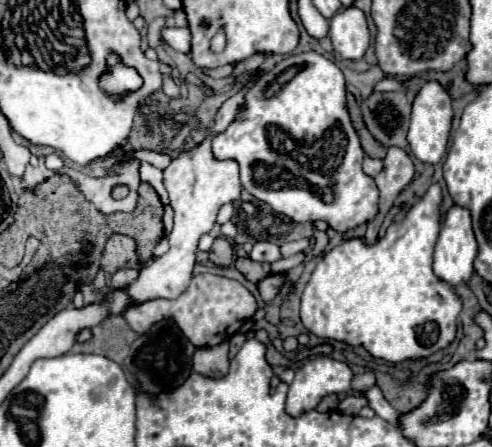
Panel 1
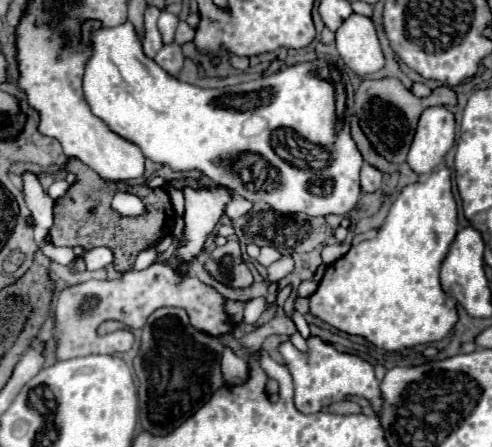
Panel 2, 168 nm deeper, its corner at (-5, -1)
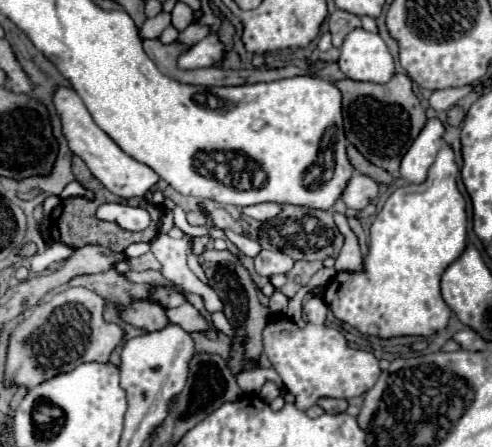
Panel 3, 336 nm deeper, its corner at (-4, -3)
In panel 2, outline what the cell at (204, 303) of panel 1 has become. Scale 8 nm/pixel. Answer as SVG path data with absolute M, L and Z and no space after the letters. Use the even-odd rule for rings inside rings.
M152 264L146 270L140 272L124 272L122 278L118 280L90 280L90 282L82 282L78 286L72 286L64 292L60 292L56 308L54 308L54 326L52 326L52 336L58 344L56 348L56 360L68 360L68 358L76 358L76 356L88 356L88 354L116 354L116 352L128 352L134 344L132 336L128 340L128 332L110 332L100 336L96 332L96 328L104 322L104 320L114 320L114 318L138 318L140 328L144 326L148 314L152 314L154 310L162 308L162 306L178 306L184 308L190 316L190 322L196 330L202 330L210 336L222 336L234 330L234 324L228 324L228 316L224 314L222 306L224 306L226 298L220 296L216 290L208 288L206 284L202 284L198 278L190 278L190 276L180 276L178 272L174 272L170 266L166 264Z

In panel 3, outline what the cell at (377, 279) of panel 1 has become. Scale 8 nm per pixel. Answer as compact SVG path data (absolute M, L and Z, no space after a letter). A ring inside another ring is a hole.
M449 146L439 150L435 164L429 168L423 184L397 188L377 214L371 226L369 252L363 258L363 268L357 272L339 272L323 290L323 300L331 308L337 320L353 326L361 334L377 338L397 336L433 336L443 330L449 322L451 308L445 304L439 292L439 278L445 268L459 258L465 250L467 236L467 214L465 200L457 190L457 164L455 154Z

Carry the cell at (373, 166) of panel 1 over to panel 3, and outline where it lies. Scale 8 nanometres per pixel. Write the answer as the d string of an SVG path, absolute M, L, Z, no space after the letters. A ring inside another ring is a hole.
M355 172L343 192L343 202L353 210L363 210L379 192L379 184L367 174Z

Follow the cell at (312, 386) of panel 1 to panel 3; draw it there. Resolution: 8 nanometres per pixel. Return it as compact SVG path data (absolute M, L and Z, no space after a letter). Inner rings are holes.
M313 296L303 310L307 312L307 326L305 328L297 328L295 322L291 322L285 316L273 316L269 320L269 324L263 330L263 352L267 354L267 358L271 360L273 368L277 370L277 374L281 376L285 388L295 396L295 406L299 410L309 410L313 404L317 404L319 398L353 398L353 396L363 396L379 378L379 362L371 352L363 352L363 350L353 350L347 346L347 340L343 338L341 332L337 332L335 328L325 326L325 316L327 316L327 304L319 298Z

